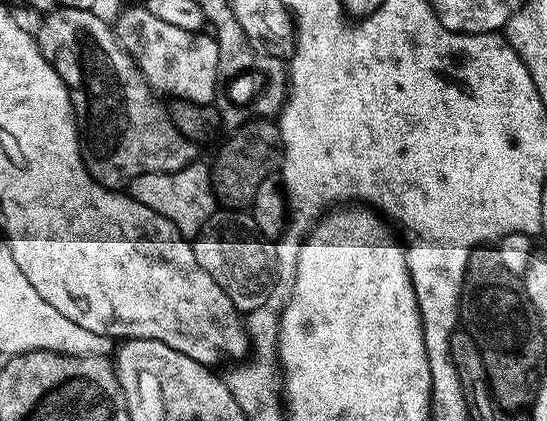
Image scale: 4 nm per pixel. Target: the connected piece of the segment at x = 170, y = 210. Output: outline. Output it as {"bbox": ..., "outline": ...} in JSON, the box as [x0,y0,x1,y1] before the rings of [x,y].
{"bbox":[129,163,217,238],"outline":[[[206,163],[187,164],[176,172],[154,172],[141,174],[129,185],[129,195],[137,202],[149,206],[149,210],[157,210],[183,235],[194,238],[199,235],[207,219],[217,208],[215,193],[211,190],[211,175]]]}

